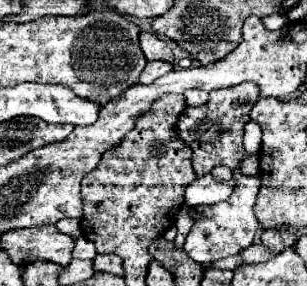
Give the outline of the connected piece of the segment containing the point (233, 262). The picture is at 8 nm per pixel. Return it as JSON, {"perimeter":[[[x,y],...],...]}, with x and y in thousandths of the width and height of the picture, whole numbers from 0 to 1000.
{"perimeter":[[[749,895],[749,902],[730,902],[730,909],[697,916],[691,930],[704,930],[704,937],[730,937],[730,944],[769,944],[769,937],[795,930],[795,909],[775,902],[775,895]]]}

